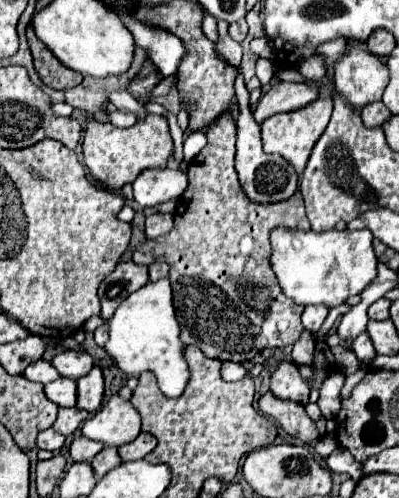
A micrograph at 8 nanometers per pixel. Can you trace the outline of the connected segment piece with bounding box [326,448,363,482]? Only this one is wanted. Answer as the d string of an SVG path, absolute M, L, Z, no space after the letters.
M337 448L326 458L327 468L334 473L347 473L358 482L362 477L362 464L357 462L345 448Z

